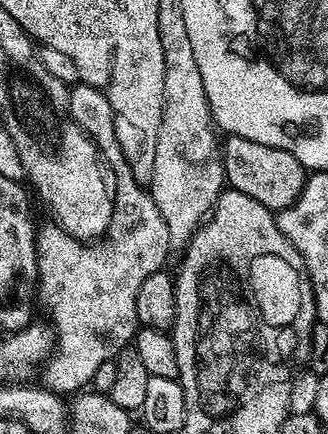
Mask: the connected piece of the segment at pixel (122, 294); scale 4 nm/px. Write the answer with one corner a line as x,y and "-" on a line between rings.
77,83
69,90
69,116
81,132
97,144
98,151
115,171
115,199
111,221
100,239
86,243
57,223
42,229
40,226
35,233
35,297
40,308
42,305
49,312
55,334
55,352
44,362
43,385
58,395
73,395
84,390
92,382
95,370
102,363
114,360
137,336
135,299
139,296
139,287
147,275
162,272
166,268
165,260
171,256
167,223
163,223
163,215
159,215
159,207
155,207
155,199
148,188
138,185
135,175
131,175
119,139
115,139
111,103
107,103
95,87

